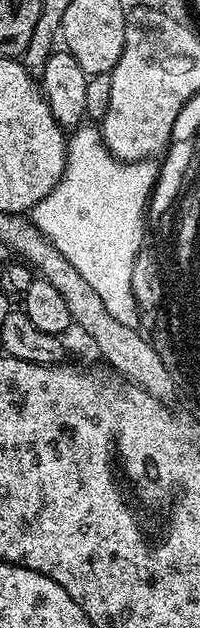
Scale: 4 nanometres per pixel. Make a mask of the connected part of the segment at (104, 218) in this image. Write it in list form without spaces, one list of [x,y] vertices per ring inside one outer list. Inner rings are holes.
[[[83,124],[68,137],[67,163],[61,180],[29,214],[40,233],[101,296],[109,314],[127,328],[138,327],[141,315],[135,303],[137,293],[130,284],[131,259],[139,243],[135,210],[148,209],[156,175],[154,161],[123,162],[114,158],[103,145],[100,127]]]

